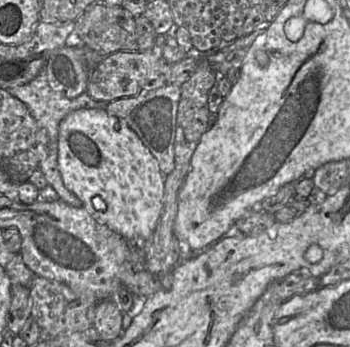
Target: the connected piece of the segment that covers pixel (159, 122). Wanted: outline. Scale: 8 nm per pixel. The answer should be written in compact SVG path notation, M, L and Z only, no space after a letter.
M166 84L158 89L132 97L124 97L110 101L103 107L108 114L123 119L138 135L143 144L156 158L164 175L170 174L175 167L174 140L180 97L180 86Z

